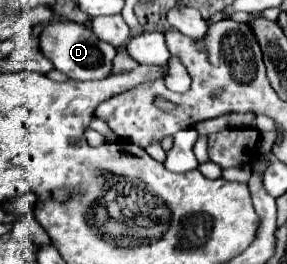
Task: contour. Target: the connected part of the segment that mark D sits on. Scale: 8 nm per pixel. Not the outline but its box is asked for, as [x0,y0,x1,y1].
[41,20,115,80]

